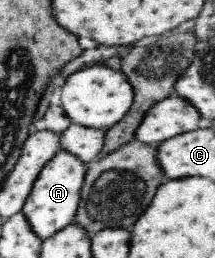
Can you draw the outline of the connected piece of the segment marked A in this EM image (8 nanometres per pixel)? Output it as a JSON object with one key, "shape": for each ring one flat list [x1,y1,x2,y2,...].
{"shape":[[62,148,40,171,39,180,32,189,31,197,22,212,31,221,36,235,44,241,54,233,68,227,76,219,80,202,83,200,82,188,86,181,87,164,78,155]]}

